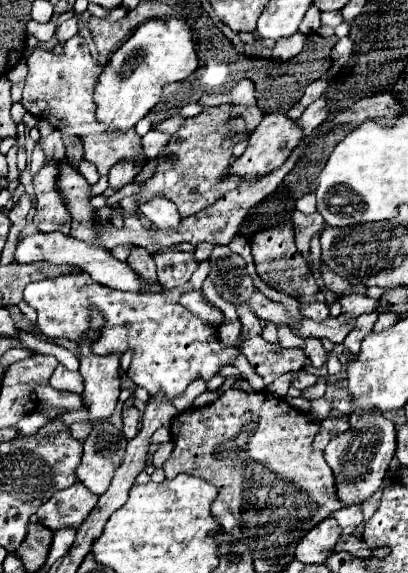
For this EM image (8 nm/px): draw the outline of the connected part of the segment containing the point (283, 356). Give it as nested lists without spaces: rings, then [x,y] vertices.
[[[262,336],[248,338],[242,344],[242,354],[248,358],[254,372],[262,376],[266,386],[286,372],[302,370],[306,362],[302,348],[280,348],[278,344],[266,342]]]

